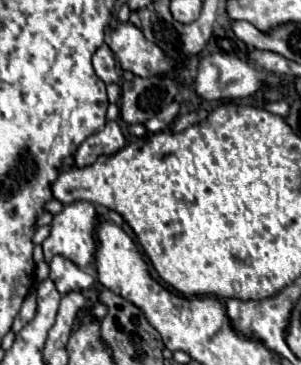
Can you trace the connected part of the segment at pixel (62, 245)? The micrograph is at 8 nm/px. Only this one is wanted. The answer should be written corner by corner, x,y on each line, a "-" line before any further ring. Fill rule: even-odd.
73,202
73,204
63,206
63,210
53,216
51,234
43,242
45,262
51,262
51,258
59,254
59,256
65,256
67,260
75,262
81,268
93,266
93,254
95,254
95,246
97,246
97,242
95,242
97,222
99,222
99,214
97,214
95,206
89,202

